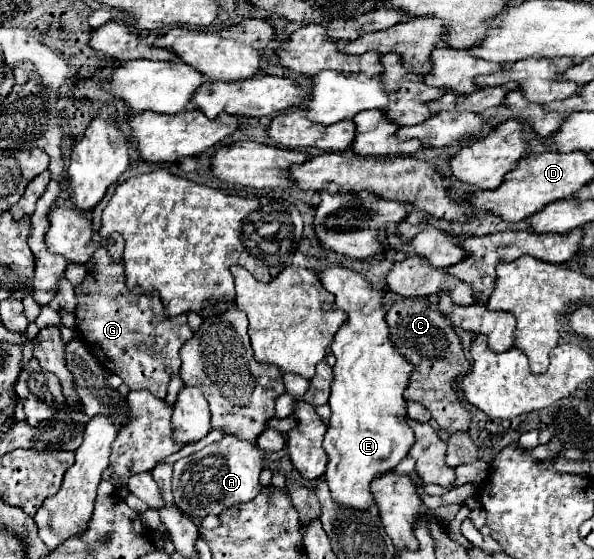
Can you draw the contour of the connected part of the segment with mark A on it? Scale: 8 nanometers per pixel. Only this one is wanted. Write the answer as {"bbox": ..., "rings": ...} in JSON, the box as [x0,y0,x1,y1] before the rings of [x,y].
{"bbox":[172,437,262,517],"rings":[[[224,437],[202,451],[196,451],[184,459],[174,463],[172,475],[172,491],[176,499],[176,507],[182,513],[206,517],[208,513],[220,515],[226,507],[234,503],[244,503],[254,499],[260,493],[258,475],[262,471],[262,449],[258,449],[250,441],[242,441],[238,437]]]}

